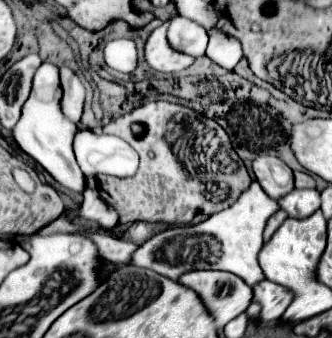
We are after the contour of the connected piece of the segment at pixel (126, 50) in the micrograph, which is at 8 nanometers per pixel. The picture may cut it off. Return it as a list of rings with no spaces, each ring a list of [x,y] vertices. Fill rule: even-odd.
[[[120,38],[112,40],[104,48],[104,62],[118,72],[132,72],[136,68],[136,46],[134,40]]]

